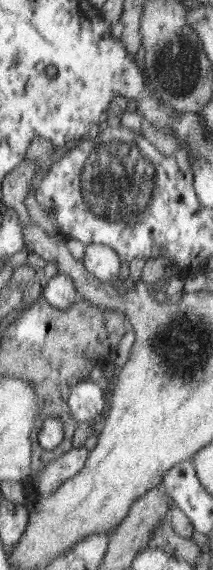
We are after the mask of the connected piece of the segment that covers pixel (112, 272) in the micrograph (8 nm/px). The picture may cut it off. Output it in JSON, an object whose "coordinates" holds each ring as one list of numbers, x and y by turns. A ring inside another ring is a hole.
{"coordinates":[[92,243,85,246,84,259,85,268,100,281,116,283,120,279,120,257,108,245]]}

